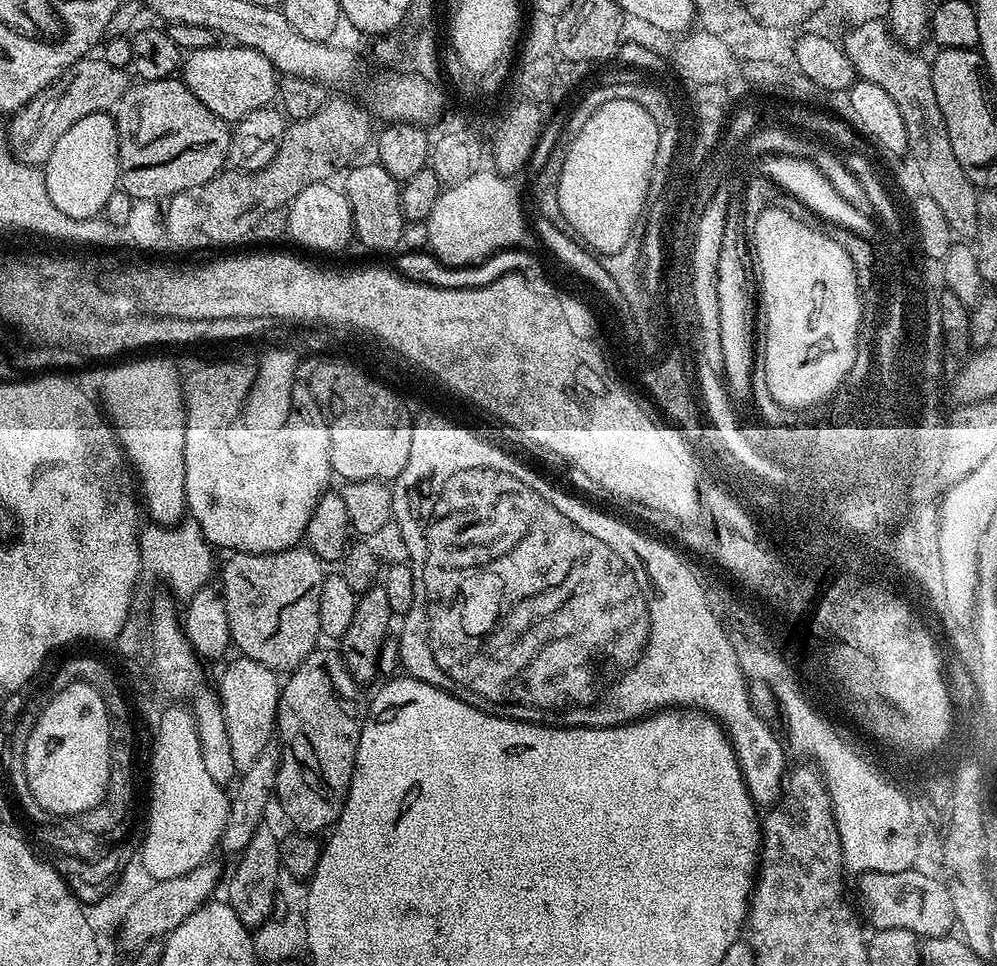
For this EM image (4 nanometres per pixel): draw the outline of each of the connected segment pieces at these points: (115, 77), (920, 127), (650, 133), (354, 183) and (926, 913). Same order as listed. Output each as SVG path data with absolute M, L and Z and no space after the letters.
M85 58L70 65L46 91L39 92L25 108L9 119L12 121L8 124L6 135L14 159L43 166L50 158L50 150L54 150L54 142L58 142L58 138L62 138L62 134L66 134L74 122L86 118L86 114L115 109L122 94L130 87L129 73L110 66L103 58L92 59Z
M878 24L858 28L842 41L842 47L859 79L874 82L874 86L882 86L882 90L894 98L902 114L902 122L906 122L907 155L912 156L916 163L916 172L924 183L923 191L934 198L938 210L942 210L942 215L957 237L974 238L978 234L980 192L970 182L970 178L966 178L962 166L958 166L958 158L954 158L950 134L946 131L946 118L942 118L938 98L934 98L934 78L929 57L919 56L919 51L906 45L893 43Z
M636 102L599 103L598 114L588 120L588 128L567 147L558 205L567 227L596 254L625 244L632 216L640 212L640 200L644 200L648 185L648 168L652 168L652 155L656 153L656 127L648 117L650 114Z
M379 162L371 163L357 163L349 167L346 172L348 177L345 178L344 184L342 183L342 191L349 200L352 211L352 231L355 239L360 239L362 247L369 248L372 252L395 253L401 247L406 225L400 201L401 181L386 174Z
M866 872L858 882L863 887L864 904L879 928L910 930L918 938L947 936L953 931L950 894L934 878L916 872Z

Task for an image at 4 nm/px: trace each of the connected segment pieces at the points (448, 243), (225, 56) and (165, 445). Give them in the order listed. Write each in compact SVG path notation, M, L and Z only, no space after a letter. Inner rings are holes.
M488 176L472 177L470 194L478 196L478 202L472 202L472 196L462 200L462 186L448 192L440 204L434 202L434 210L430 210L427 226L431 229L432 241L427 247L431 254L441 264L464 266L491 261L492 256L504 249L515 249L520 239L526 234L525 226L520 223L520 212L516 206L516 195L513 188L503 180ZM478 192L478 194L476 194Z
M213 46L188 52L182 64L182 79L184 85L198 98L198 102L206 106L206 110L214 110L214 114L218 114L223 120L235 122L254 110L269 107L277 99L278 73L270 58L258 54L258 50L239 46L228 47L232 48Z
M132 360L110 369L101 378L100 396L103 411L112 412L110 424L121 449L136 455L138 470L144 476L149 517L165 526L180 523L188 512L182 376L180 380L175 366L168 360Z

